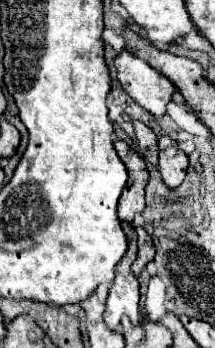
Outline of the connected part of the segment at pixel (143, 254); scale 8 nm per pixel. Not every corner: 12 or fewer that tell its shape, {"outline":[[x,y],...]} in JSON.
{"outline":[[136,228],[138,256],[132,272],[138,276],[154,260],[152,238],[144,228]]}

